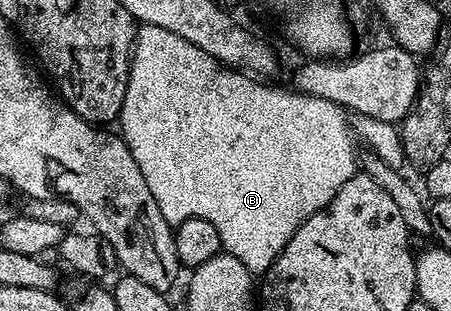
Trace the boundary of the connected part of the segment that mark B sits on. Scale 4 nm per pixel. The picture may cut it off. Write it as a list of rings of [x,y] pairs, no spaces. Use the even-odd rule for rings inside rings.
[[[144,24],[138,29],[135,37],[135,48],[131,52],[131,76],[127,80],[125,102],[119,111],[118,127],[121,126],[123,141],[129,146],[133,154],[133,162],[141,166],[141,174],[149,191],[153,194],[161,214],[173,226],[178,226],[187,220],[187,212],[197,218],[205,218],[205,222],[213,222],[217,226],[217,234],[221,234],[222,251],[237,258],[253,274],[262,274],[273,266],[273,262],[281,254],[281,250],[293,238],[293,234],[310,216],[321,211],[349,182],[349,178],[356,175],[357,156],[351,153],[351,128],[347,125],[348,113],[339,105],[329,102],[325,98],[304,96],[294,90],[286,92],[283,88],[270,88],[270,83],[260,82],[256,77],[242,71],[232,70],[210,56],[205,50],[193,46],[185,38],[153,24]]]

